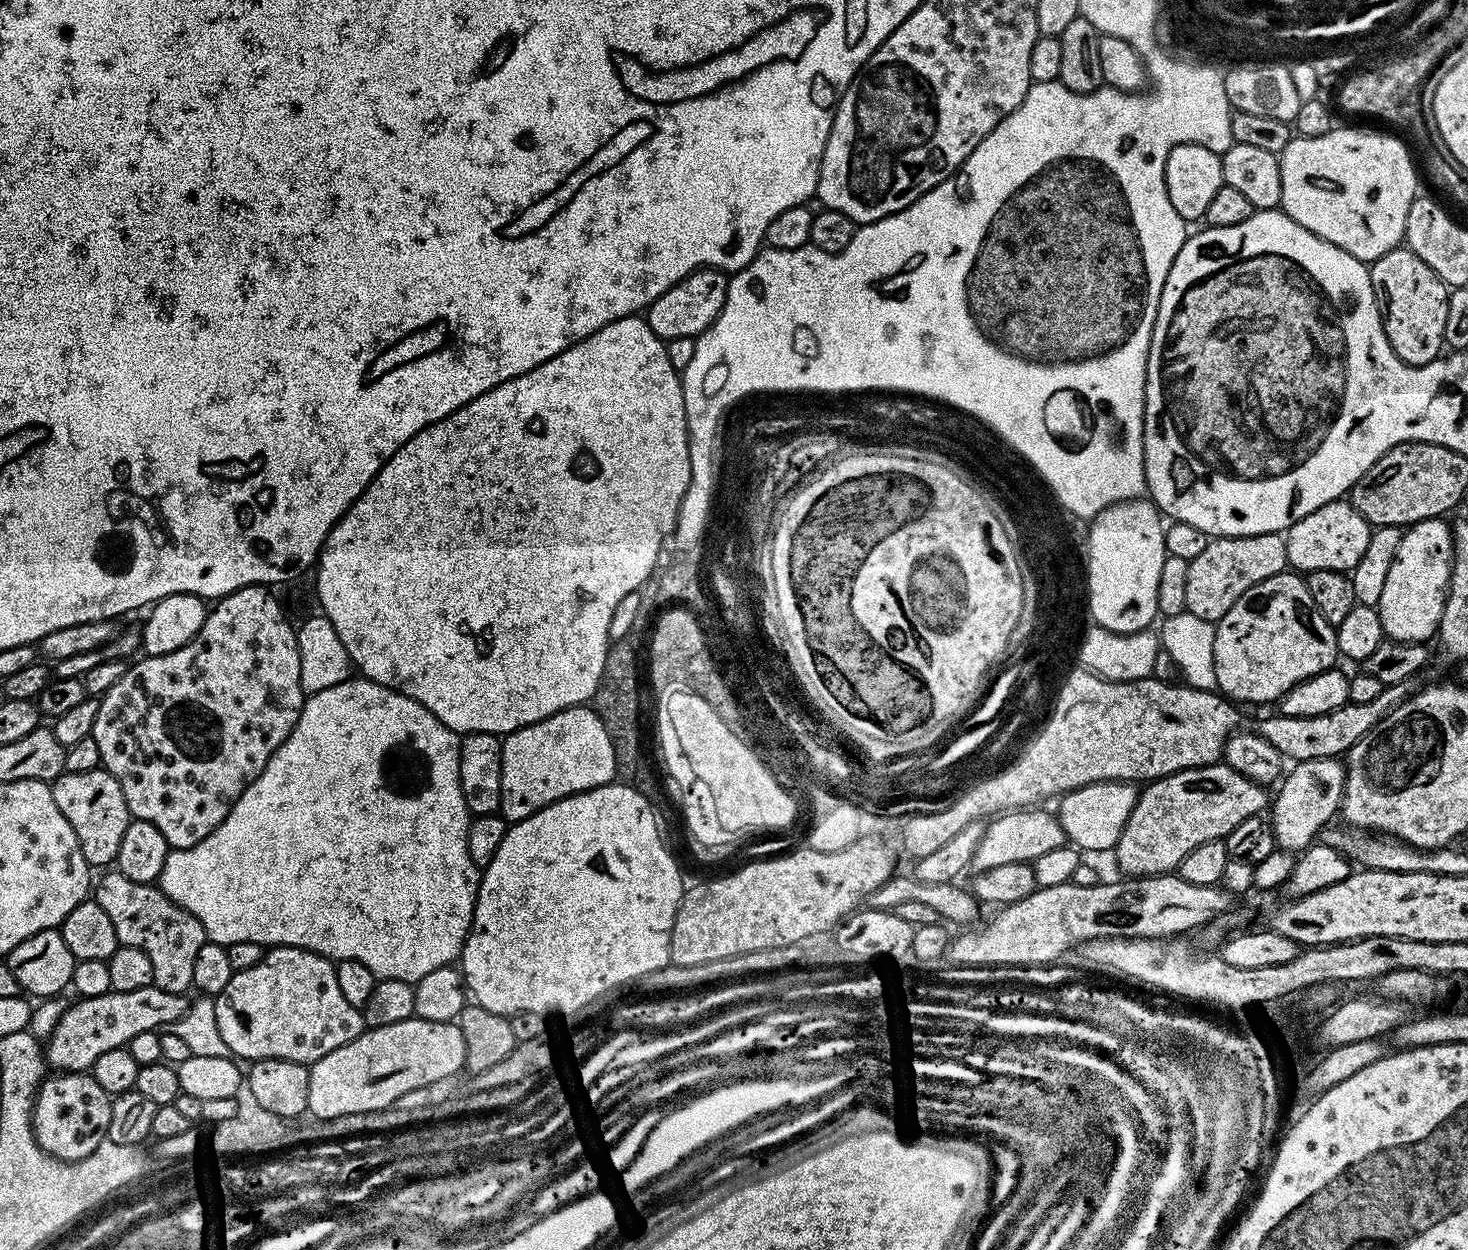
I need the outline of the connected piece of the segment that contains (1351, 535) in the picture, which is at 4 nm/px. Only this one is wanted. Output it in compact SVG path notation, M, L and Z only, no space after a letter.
M1347 499L1331 500L1326 506L1314 510L1314 514L1306 514L1306 518L1294 522L1291 528L1287 529L1284 541L1286 542L1288 563L1300 574L1307 574L1314 570L1351 573L1352 568L1358 566L1362 554L1366 554L1366 546L1370 546L1373 531L1373 525L1368 524L1366 518L1362 518L1362 514L1358 514L1358 510L1354 510L1354 506Z

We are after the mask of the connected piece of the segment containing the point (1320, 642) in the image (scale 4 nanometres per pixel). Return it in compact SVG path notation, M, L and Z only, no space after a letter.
M1285 570L1274 574L1270 578L1266 578L1266 582L1258 582L1258 586L1250 586L1250 590L1246 590L1246 594L1242 594L1242 598L1238 598L1238 602L1234 602L1234 606L1230 606L1230 610L1226 610L1224 617L1215 621L1214 625L1216 629L1214 634L1214 673L1217 674L1217 689L1227 699L1239 702L1241 705L1275 705L1291 688L1298 686L1306 678L1314 678L1314 674L1322 674L1327 668L1333 667L1337 663L1336 660L1338 660L1335 627L1328 624L1326 618L1322 618L1322 614L1318 614L1318 606L1314 606L1314 598L1310 598L1310 590L1308 589L1305 577L1292 570Z

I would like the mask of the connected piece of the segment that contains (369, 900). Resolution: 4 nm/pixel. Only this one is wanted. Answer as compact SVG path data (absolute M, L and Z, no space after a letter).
M350 678L346 682L338 682L338 686L329 686L327 690L313 692L305 699L302 714L298 714L298 722L294 722L294 730L290 730L286 742L282 742L282 746L278 746L278 750L274 750L274 754L270 758L270 762L266 762L262 774L258 774L258 778L254 778L254 782L250 782L246 786L246 790L238 798L238 802L234 802L230 814L226 814L224 821L209 836L202 838L202 842L198 842L189 848L178 848L169 851L166 866L162 866L158 887L174 903L182 906L190 914L194 914L194 918L198 918L198 922L202 922L205 937L213 944L227 946L234 942L258 942L265 946L285 944L291 948L305 948L333 962L338 960L362 962L362 966L367 966L375 974L377 980L401 980L407 984L415 985L417 980L426 978L426 974L430 974L439 968L455 965L459 961L460 952L464 949L464 943L472 925L474 906L480 889L481 869L477 868L470 858L470 850L466 850L466 834L470 823L470 813L466 806L466 798L462 794L462 782L460 781L460 742L461 737L457 733L451 732L441 720L434 718L434 714L430 714L430 710L426 710L426 706L414 702L414 698L410 698L406 694L395 692L393 688L387 688L373 680Z

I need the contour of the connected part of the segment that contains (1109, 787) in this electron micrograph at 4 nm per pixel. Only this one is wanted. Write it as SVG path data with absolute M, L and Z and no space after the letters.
M1122 780L1087 784L1072 792L1065 792L1058 800L1058 804L1060 804L1058 819L1065 837L1077 849L1083 850L1085 853L1087 853L1086 851L1111 853L1134 810L1137 795L1137 785Z

